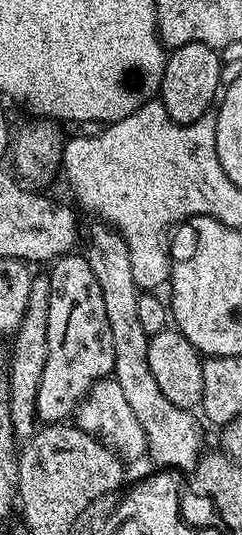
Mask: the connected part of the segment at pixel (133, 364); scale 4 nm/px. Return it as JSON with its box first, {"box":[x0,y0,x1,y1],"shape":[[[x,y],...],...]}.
{"box":[86,225,205,472],"shape":[[[108,225],[103,226],[96,227],[89,233],[86,258],[90,269],[94,269],[94,277],[98,277],[98,285],[102,285],[102,299],[106,301],[106,313],[116,350],[114,378],[120,384],[122,393],[126,393],[126,401],[130,401],[146,433],[150,459],[164,467],[177,467],[180,471],[191,472],[205,450],[204,435],[196,424],[197,416],[191,411],[178,409],[178,405],[170,405],[170,400],[163,395],[162,389],[158,389],[154,373],[150,373],[150,337],[138,321],[138,288],[132,276],[130,249],[119,231]]]}

